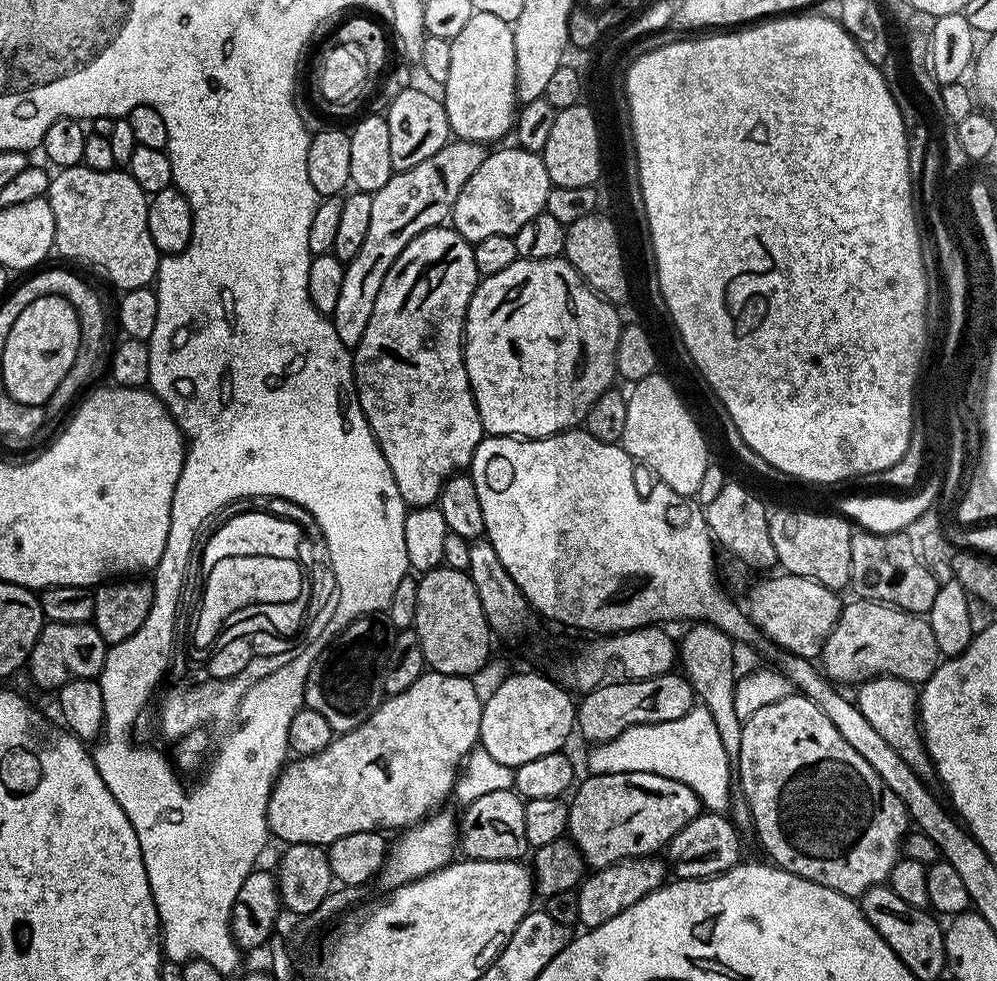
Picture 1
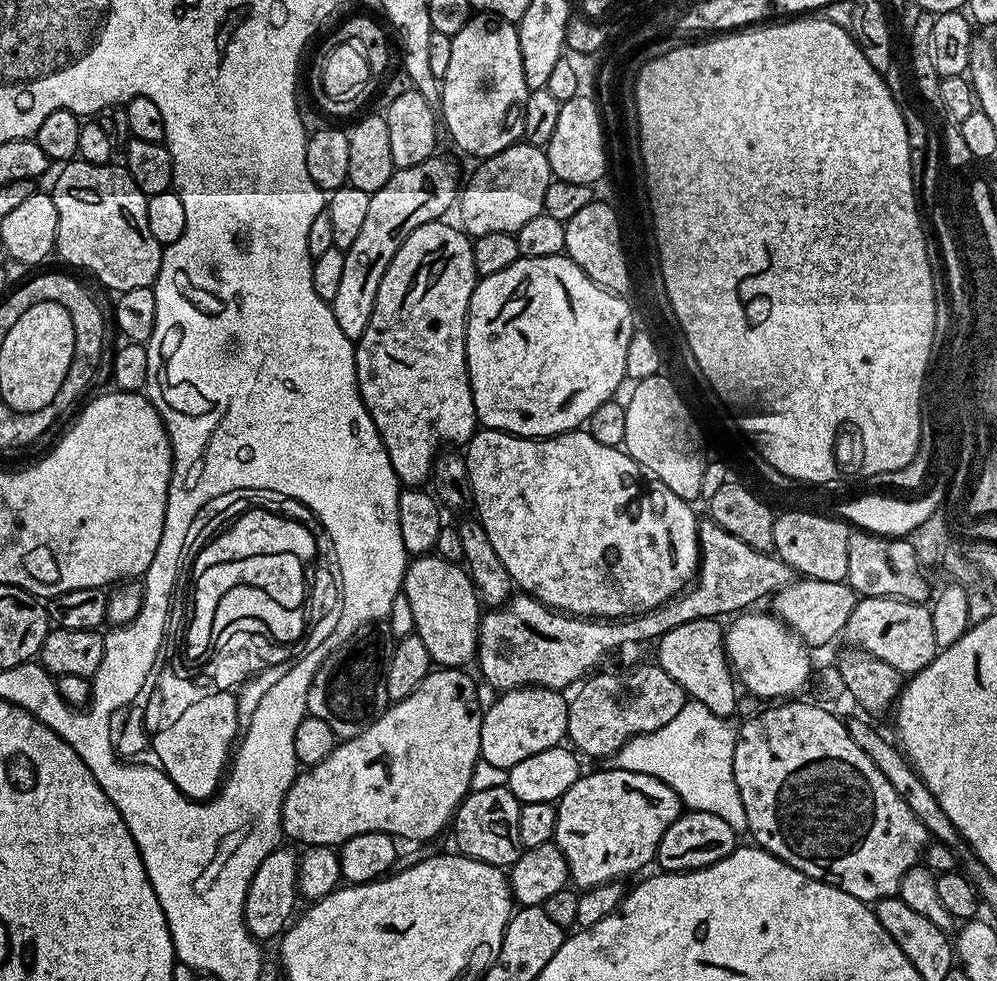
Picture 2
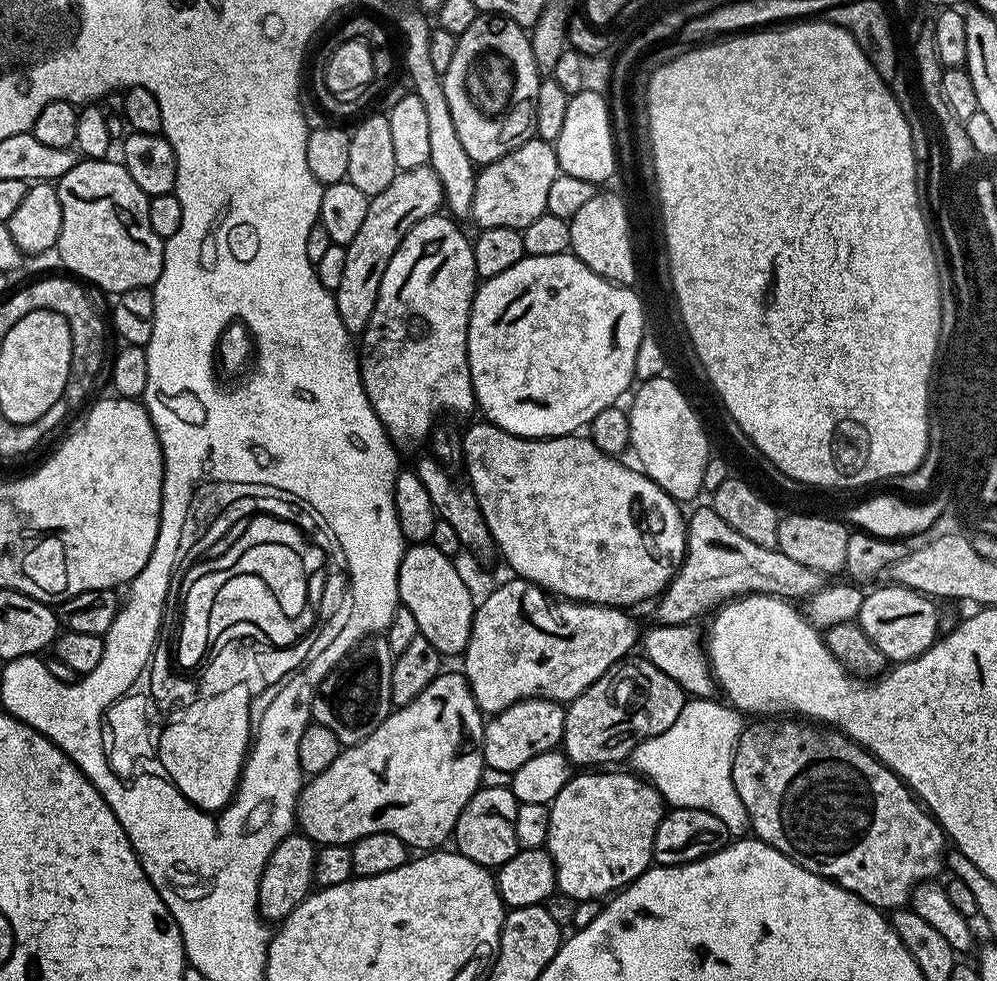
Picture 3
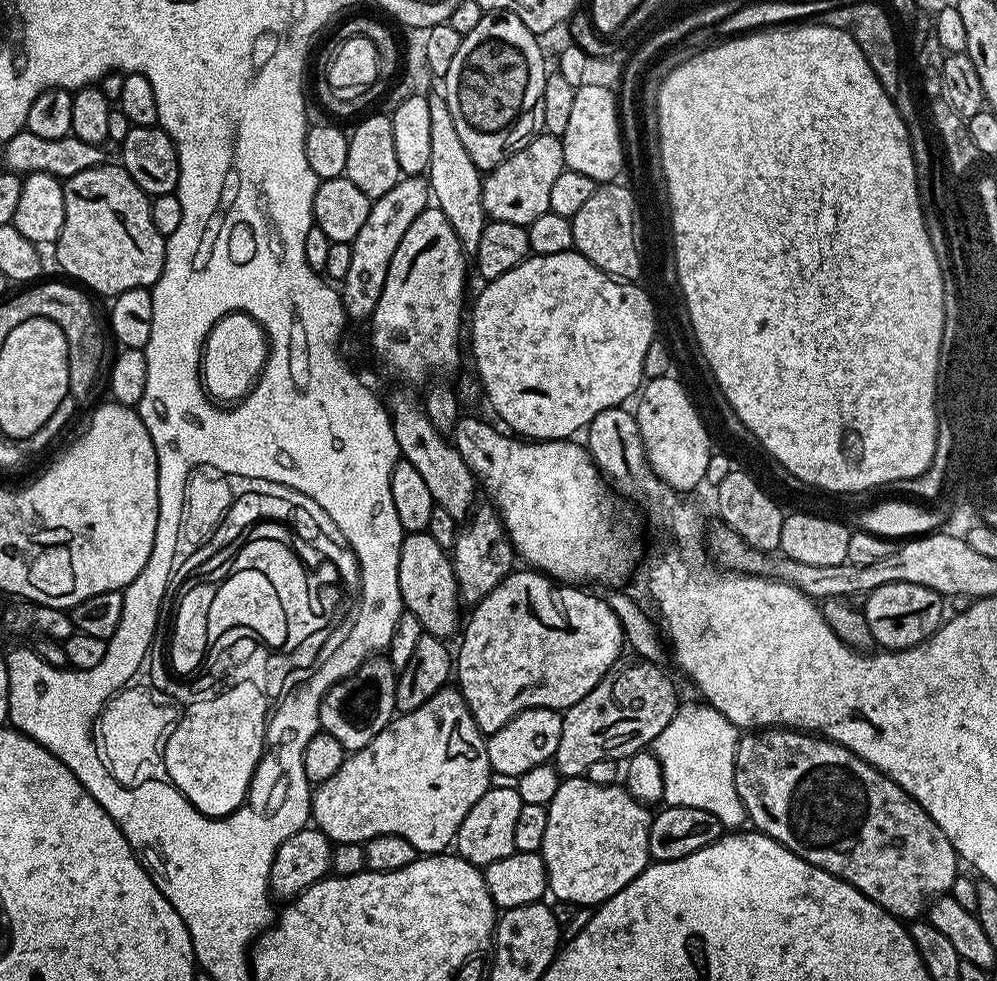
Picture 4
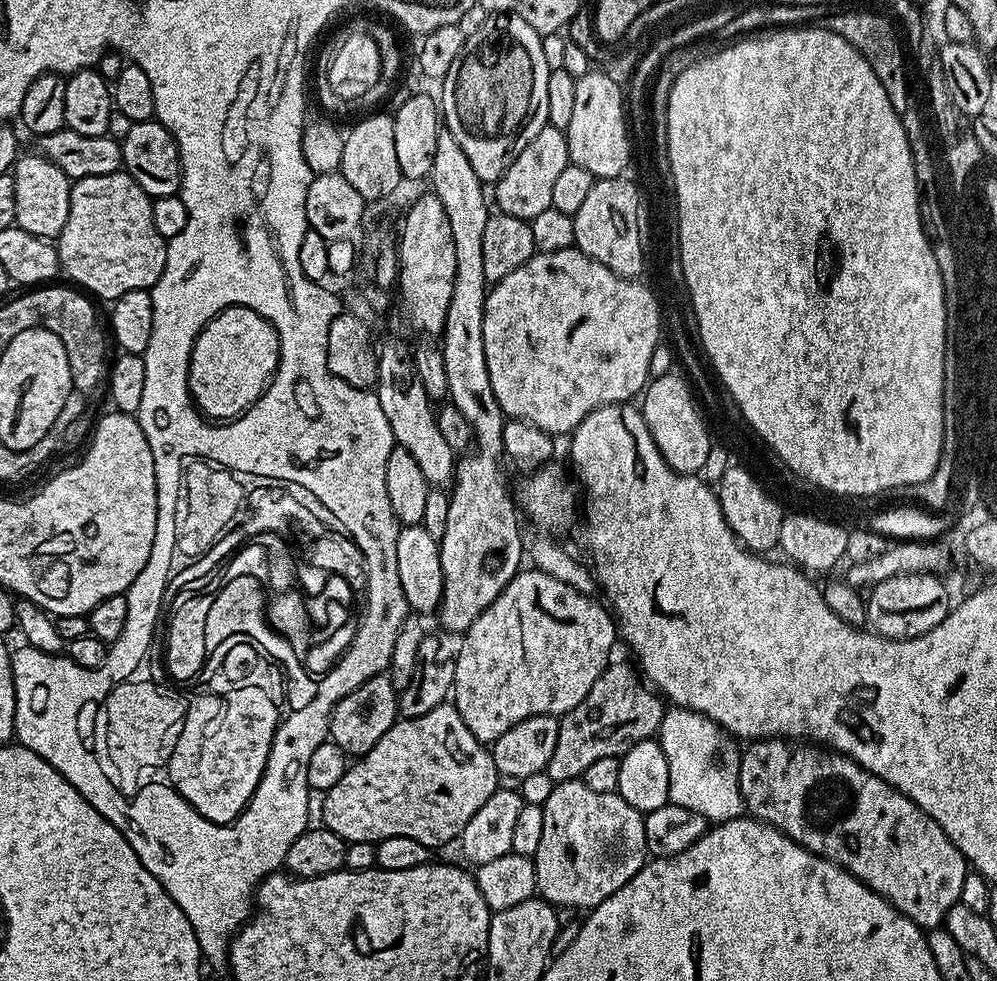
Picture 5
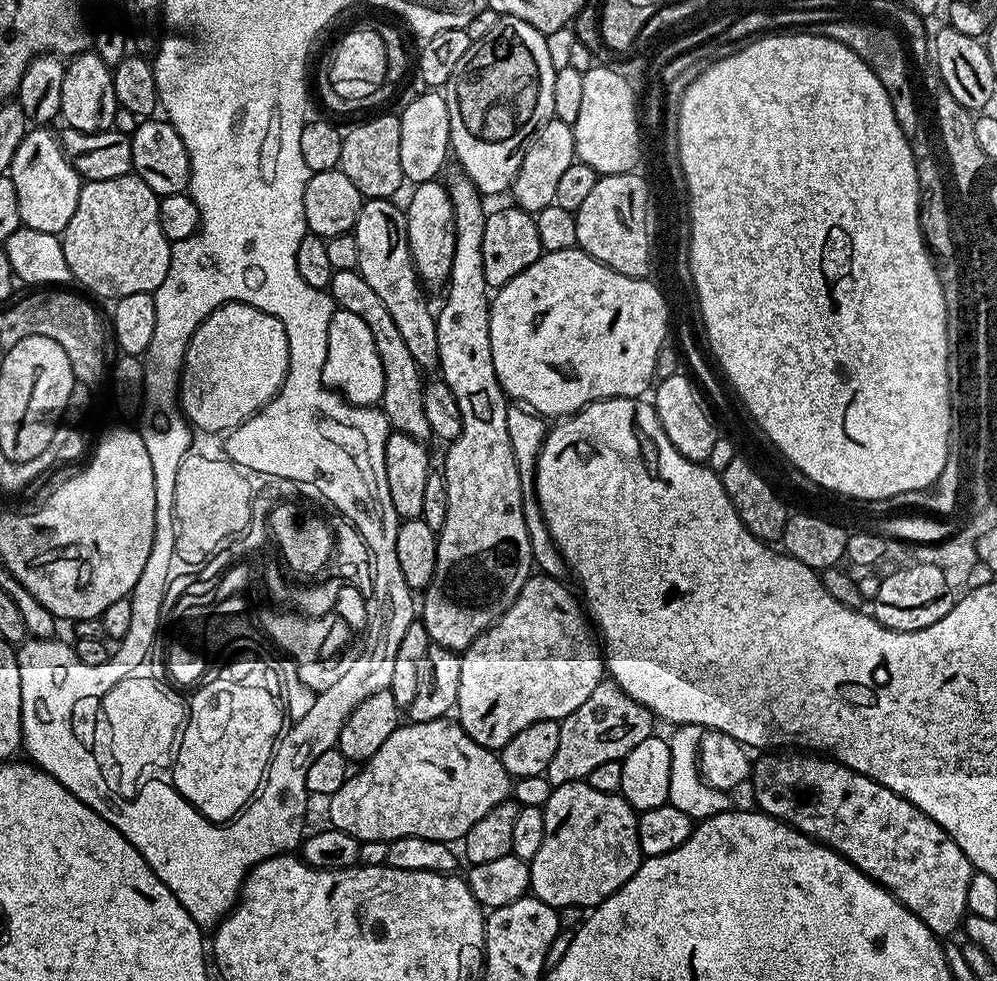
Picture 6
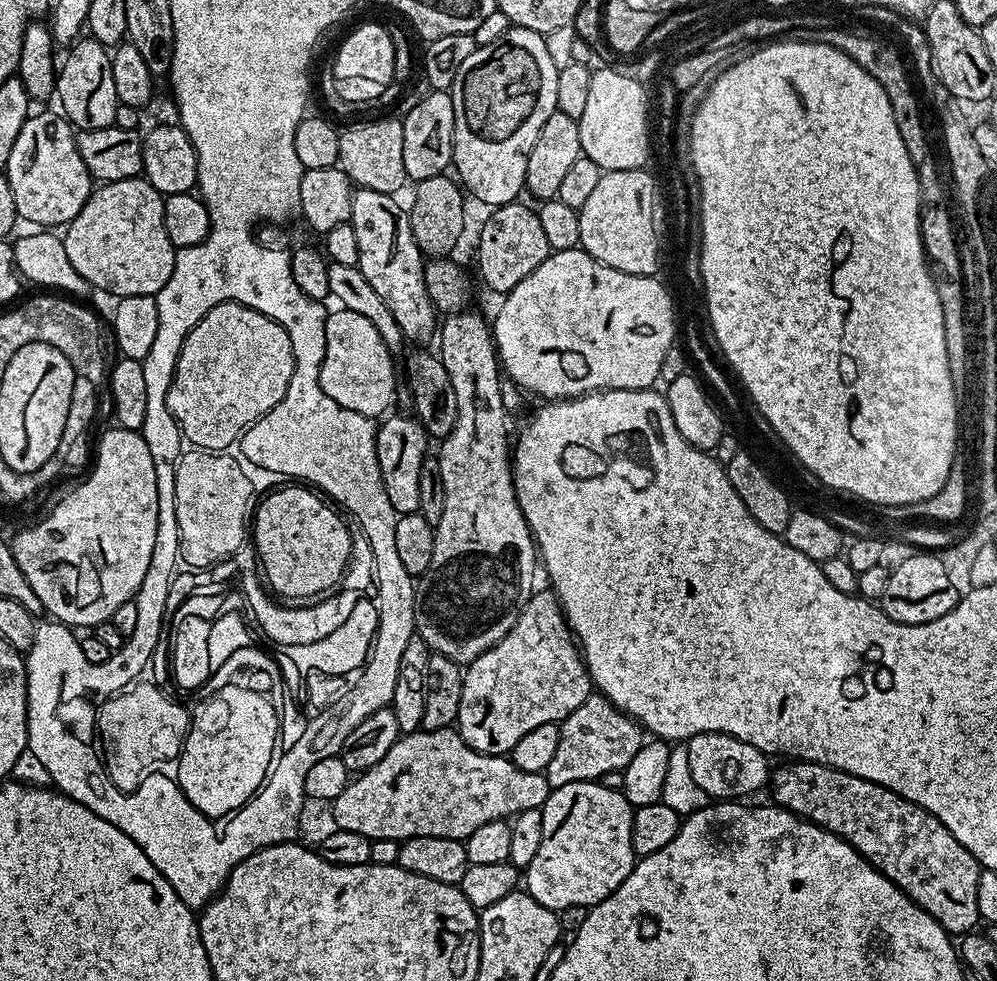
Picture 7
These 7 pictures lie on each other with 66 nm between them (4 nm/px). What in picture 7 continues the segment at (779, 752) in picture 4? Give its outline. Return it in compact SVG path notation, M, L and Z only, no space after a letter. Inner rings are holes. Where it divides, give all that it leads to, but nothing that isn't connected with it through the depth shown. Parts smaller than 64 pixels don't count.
M788 762L785 768L776 768L770 776L772 796L779 807L785 808L796 816L825 828L827 832L841 836L858 854L867 860L872 867L877 868L890 882L894 882L904 891L930 918L934 918L946 929L953 938L963 937L973 931L981 923L978 910L978 878L981 866L922 806L910 802L905 796L899 796L888 788L878 786L869 780L858 778L849 772L839 772L836 768L829 768L827 764L811 762Z

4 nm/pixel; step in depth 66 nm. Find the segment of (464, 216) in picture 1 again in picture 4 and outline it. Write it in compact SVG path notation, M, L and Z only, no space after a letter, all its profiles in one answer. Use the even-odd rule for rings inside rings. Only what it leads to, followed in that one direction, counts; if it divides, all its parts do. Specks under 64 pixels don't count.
M538 134L522 150L518 150L506 162L491 169L484 176L482 206L488 220L501 220L528 225L538 214L548 211L550 190L564 167L564 141L558 136Z

